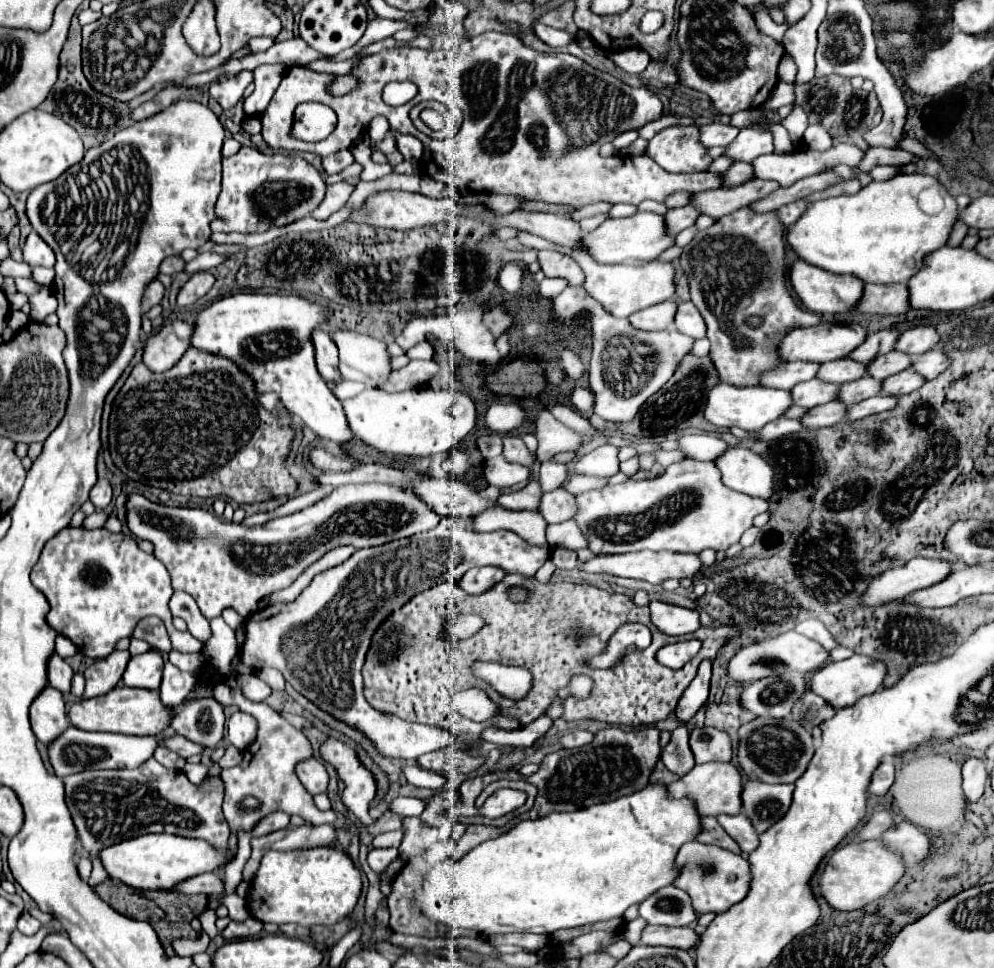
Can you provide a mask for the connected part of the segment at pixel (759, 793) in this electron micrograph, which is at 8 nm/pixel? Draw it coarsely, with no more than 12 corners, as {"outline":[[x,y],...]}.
{"outline":[[749,780],[743,812],[765,832],[791,806],[793,784]]}

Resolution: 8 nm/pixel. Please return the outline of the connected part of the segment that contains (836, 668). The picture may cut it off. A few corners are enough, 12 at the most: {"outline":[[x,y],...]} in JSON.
{"outline":[[829,662],[811,690],[845,708],[883,686],[885,662]]}

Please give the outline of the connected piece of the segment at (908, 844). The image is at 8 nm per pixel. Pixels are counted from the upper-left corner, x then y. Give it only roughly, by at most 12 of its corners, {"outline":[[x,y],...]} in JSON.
{"outline":[[907,820],[889,828],[883,842],[901,852],[907,866],[923,862],[927,834]]}

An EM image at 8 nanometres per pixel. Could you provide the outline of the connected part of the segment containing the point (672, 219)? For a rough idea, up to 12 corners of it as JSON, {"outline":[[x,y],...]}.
{"outline":[[695,206],[673,208],[665,214],[669,234],[695,226],[701,212]]}

